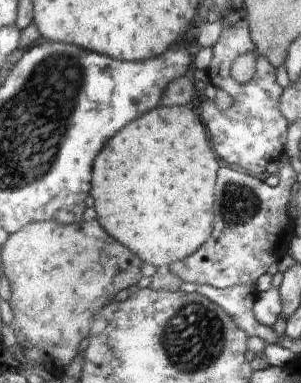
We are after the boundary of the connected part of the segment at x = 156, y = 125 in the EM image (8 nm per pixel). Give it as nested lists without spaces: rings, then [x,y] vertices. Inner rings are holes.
[[[158,105],[118,131],[94,160],[90,204],[95,207],[98,223],[144,263],[158,269],[168,267],[194,253],[212,235],[215,181],[223,162],[215,154],[209,137],[194,106]]]

